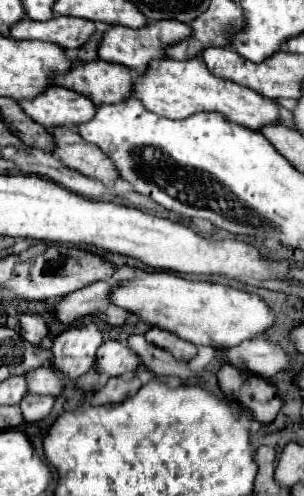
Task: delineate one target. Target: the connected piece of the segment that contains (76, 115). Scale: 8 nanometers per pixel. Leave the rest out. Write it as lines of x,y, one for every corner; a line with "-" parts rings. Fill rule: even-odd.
50,87
50,91
34,97
32,101
20,101
22,109
40,125
52,129
62,125
82,125
96,115
96,105
66,87

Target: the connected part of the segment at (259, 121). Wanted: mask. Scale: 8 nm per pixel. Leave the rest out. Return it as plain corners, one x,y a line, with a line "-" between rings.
198,59
152,61
150,69
134,81
132,95
138,97
148,111
168,119
186,119
198,111
210,111
226,115
230,123
250,127
252,131
260,131
262,127
280,121
280,105
276,99
266,99
248,87
212,75

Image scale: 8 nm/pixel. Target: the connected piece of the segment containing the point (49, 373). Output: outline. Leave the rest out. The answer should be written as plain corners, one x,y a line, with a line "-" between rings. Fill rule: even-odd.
40,367
40,369
28,371
24,377
26,377
26,383
28,383
28,393
32,393
32,395
58,397
64,389
58,371
50,369
50,367

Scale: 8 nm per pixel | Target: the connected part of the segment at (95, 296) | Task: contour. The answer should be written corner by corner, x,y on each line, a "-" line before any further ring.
98,281
78,289
50,305
50,313
64,325
72,325
84,317
96,317
108,325
124,325
128,313
110,303
108,295
114,291
110,281

